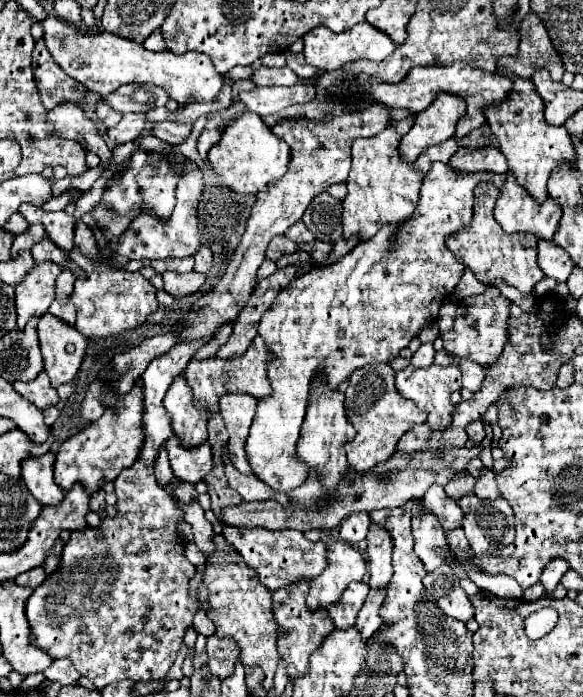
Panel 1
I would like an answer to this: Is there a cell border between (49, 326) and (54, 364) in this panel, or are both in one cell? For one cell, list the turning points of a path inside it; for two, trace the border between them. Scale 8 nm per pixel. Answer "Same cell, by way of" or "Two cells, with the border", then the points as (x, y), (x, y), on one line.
Same cell, by way of (59, 361)

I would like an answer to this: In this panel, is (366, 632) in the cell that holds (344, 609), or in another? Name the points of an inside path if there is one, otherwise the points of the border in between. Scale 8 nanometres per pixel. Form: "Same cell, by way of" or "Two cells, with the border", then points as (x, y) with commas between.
Two cells, with the border (354, 627), (355, 622), (357, 621), (357, 614), (359, 613), (359, 610), (363, 607), (363, 604), (365, 603), (365, 600), (367, 599), (370, 590)

